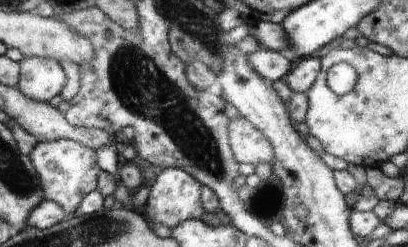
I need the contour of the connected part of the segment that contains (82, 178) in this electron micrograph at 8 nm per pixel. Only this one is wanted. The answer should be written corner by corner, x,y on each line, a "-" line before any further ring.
59,139
47,141
47,143
37,143
28,157
32,160
44,183
46,199
54,200
65,211
67,217
75,215
77,207
85,195
92,193
93,189
97,188
97,175
102,170
97,165
96,151
83,147
77,141

